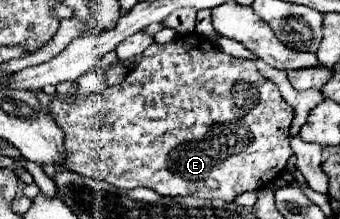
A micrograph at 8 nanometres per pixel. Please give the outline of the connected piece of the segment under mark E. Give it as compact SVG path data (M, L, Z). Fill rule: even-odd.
M187 34L167 44L151 44L141 64L129 70L119 86L89 94L77 102L53 98L49 110L65 134L65 168L105 180L115 188L151 188L163 196L197 196L235 200L243 192L259 190L277 180L289 156L289 126L295 110L281 98L279 88L267 80L251 60L233 58L215 48L209 38Z

